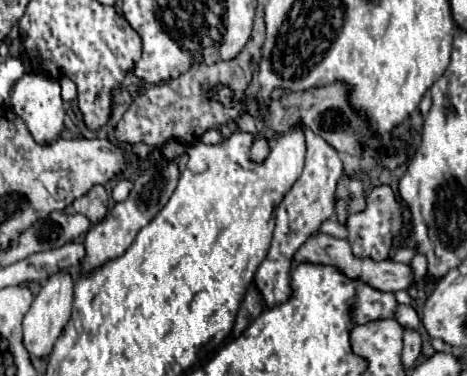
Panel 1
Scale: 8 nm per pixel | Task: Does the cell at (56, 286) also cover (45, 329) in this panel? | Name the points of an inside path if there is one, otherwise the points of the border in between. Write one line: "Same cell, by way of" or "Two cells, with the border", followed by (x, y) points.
Same cell, by way of (39, 309)

